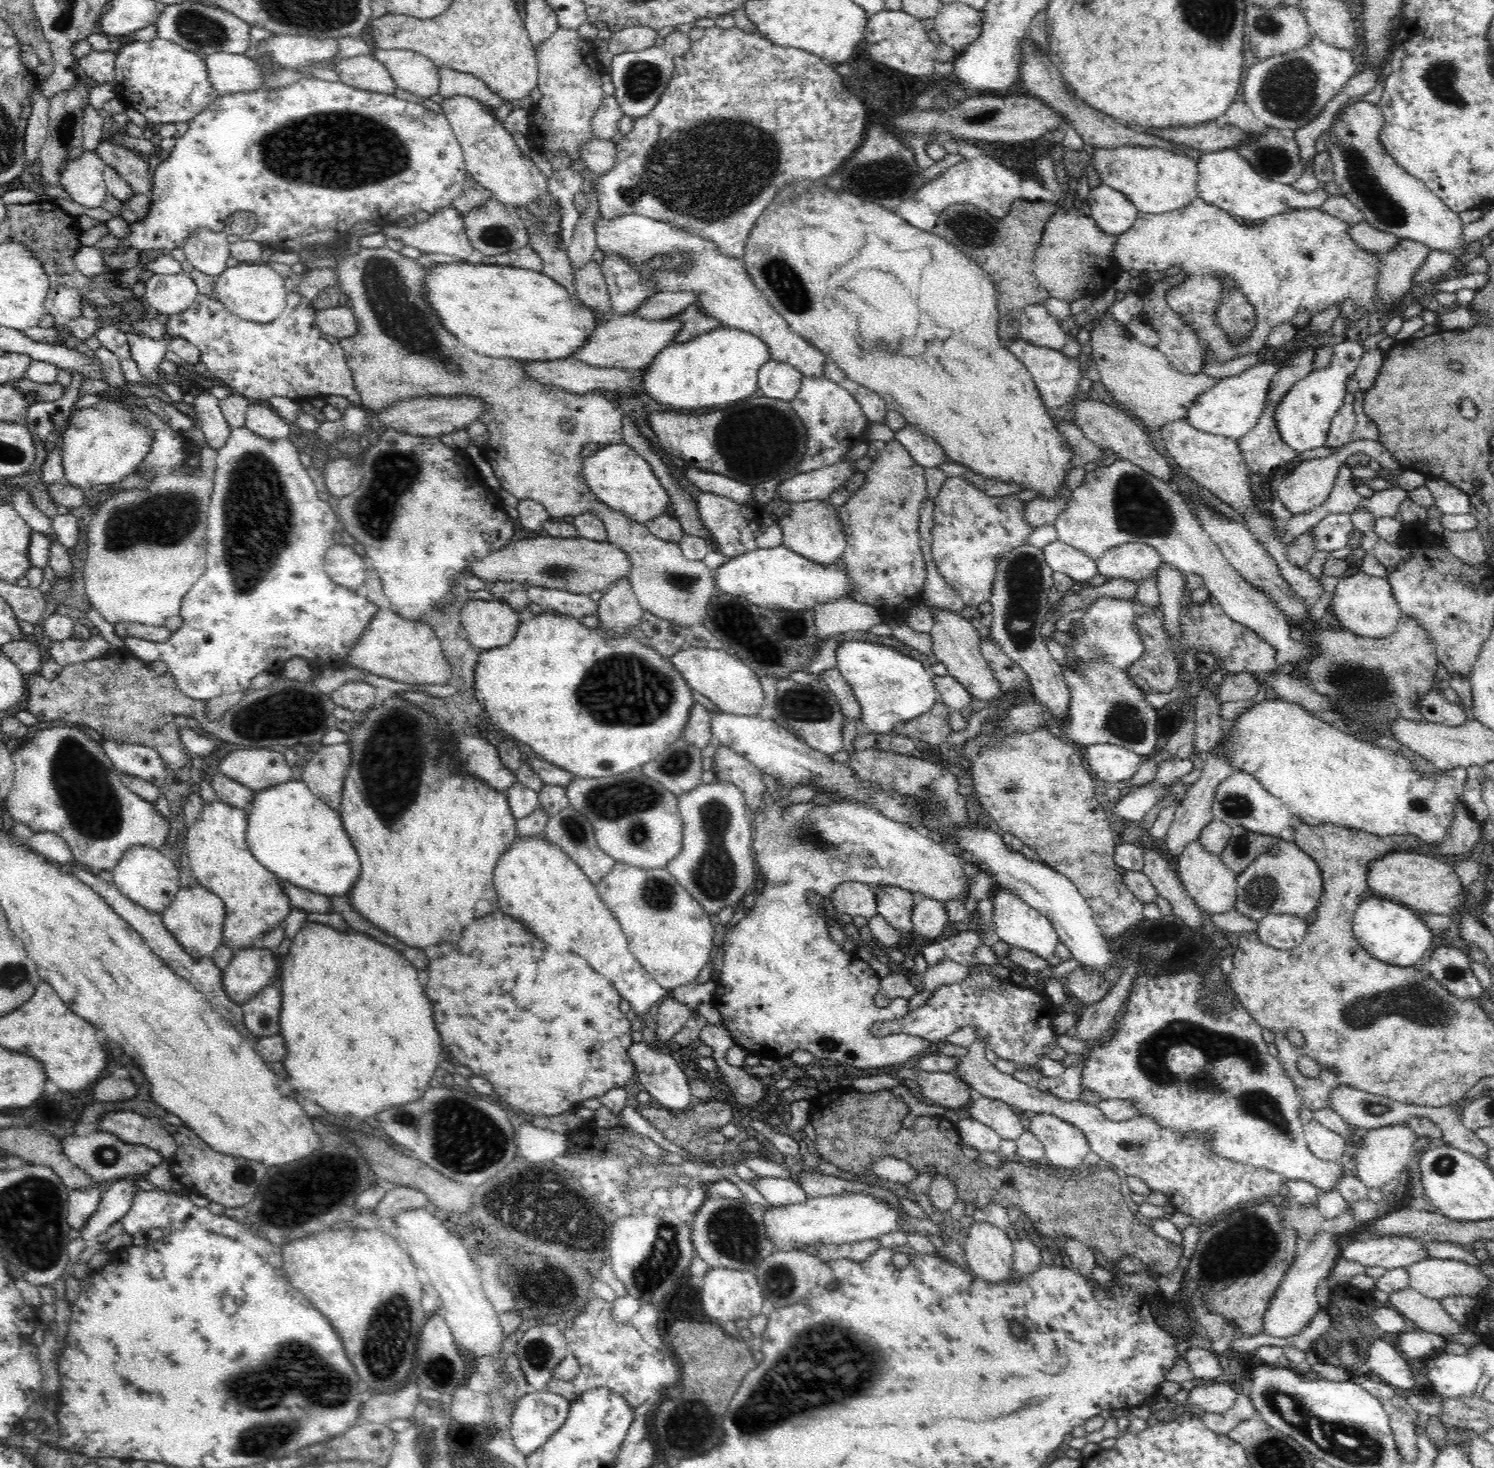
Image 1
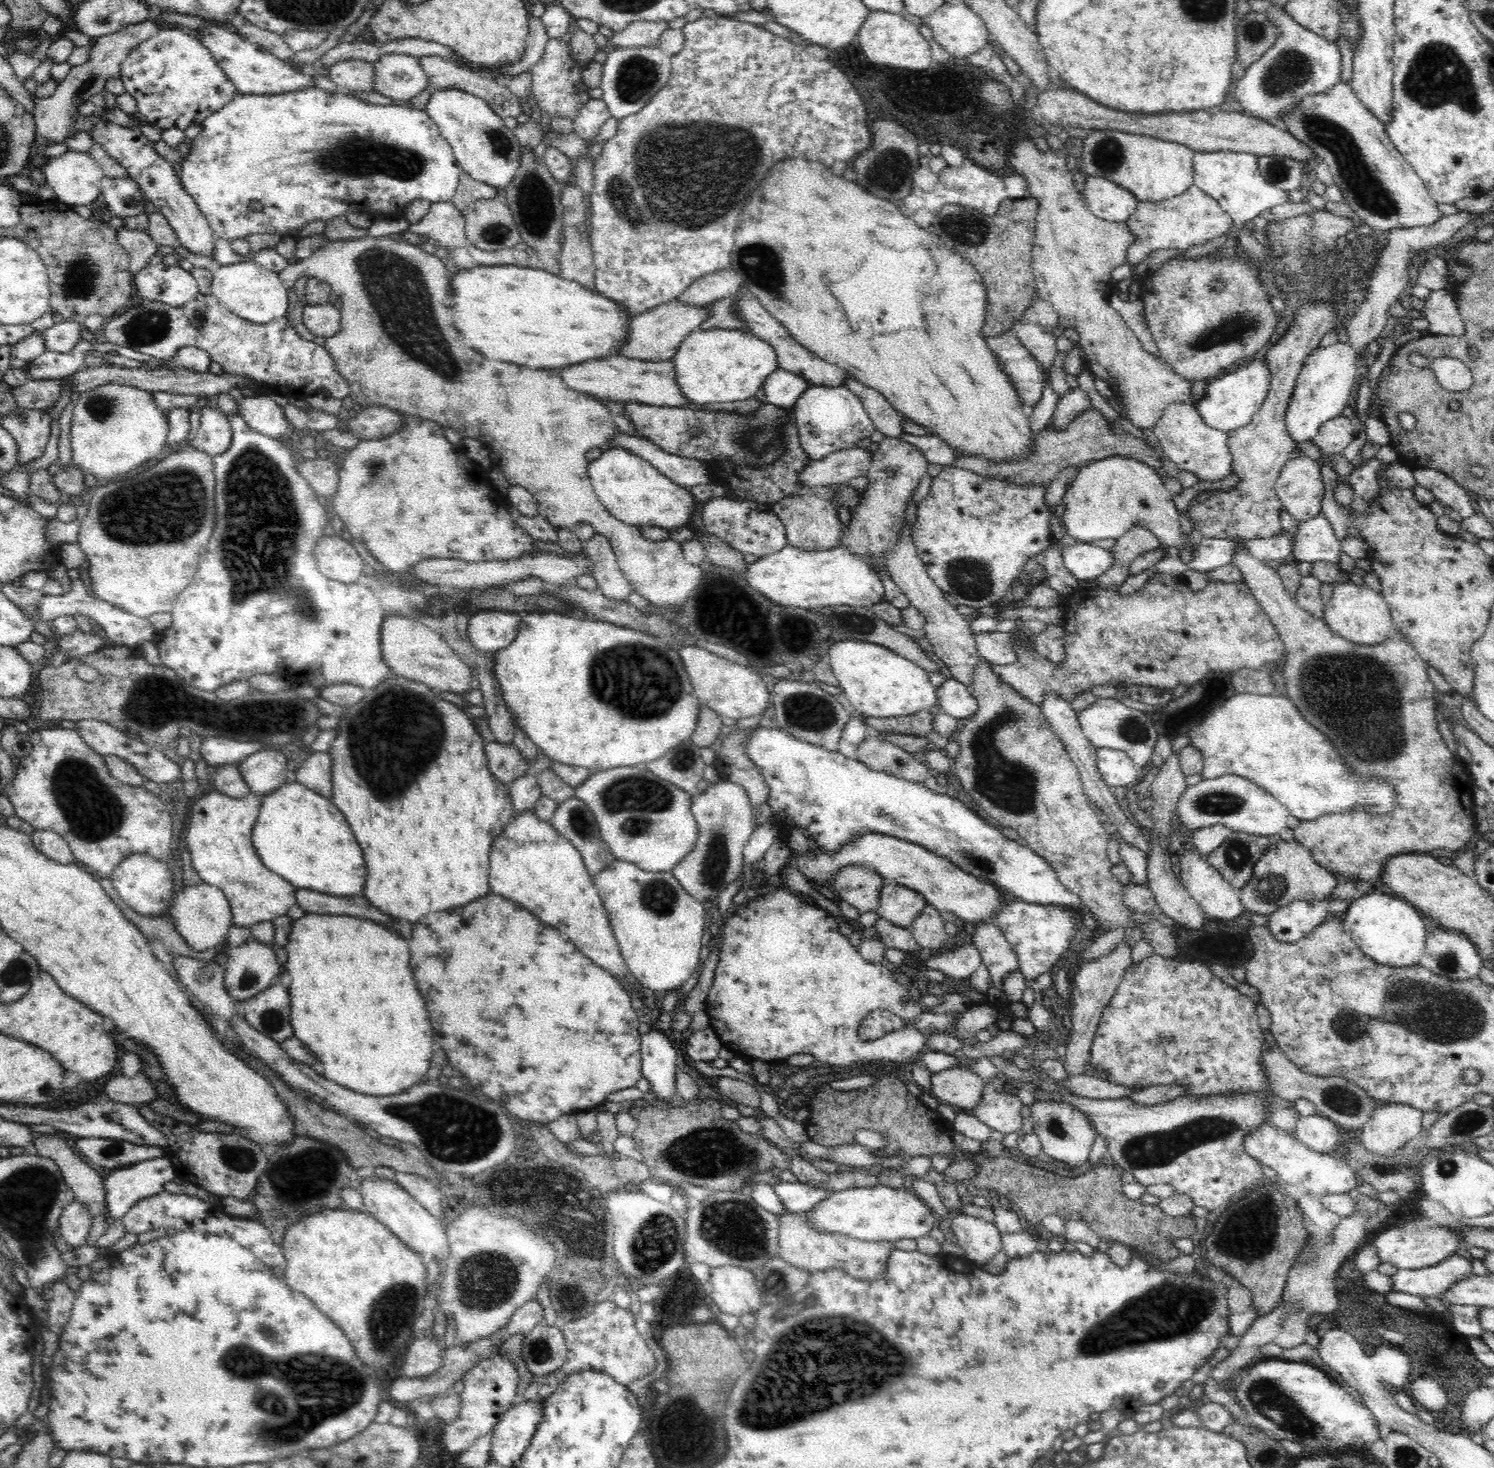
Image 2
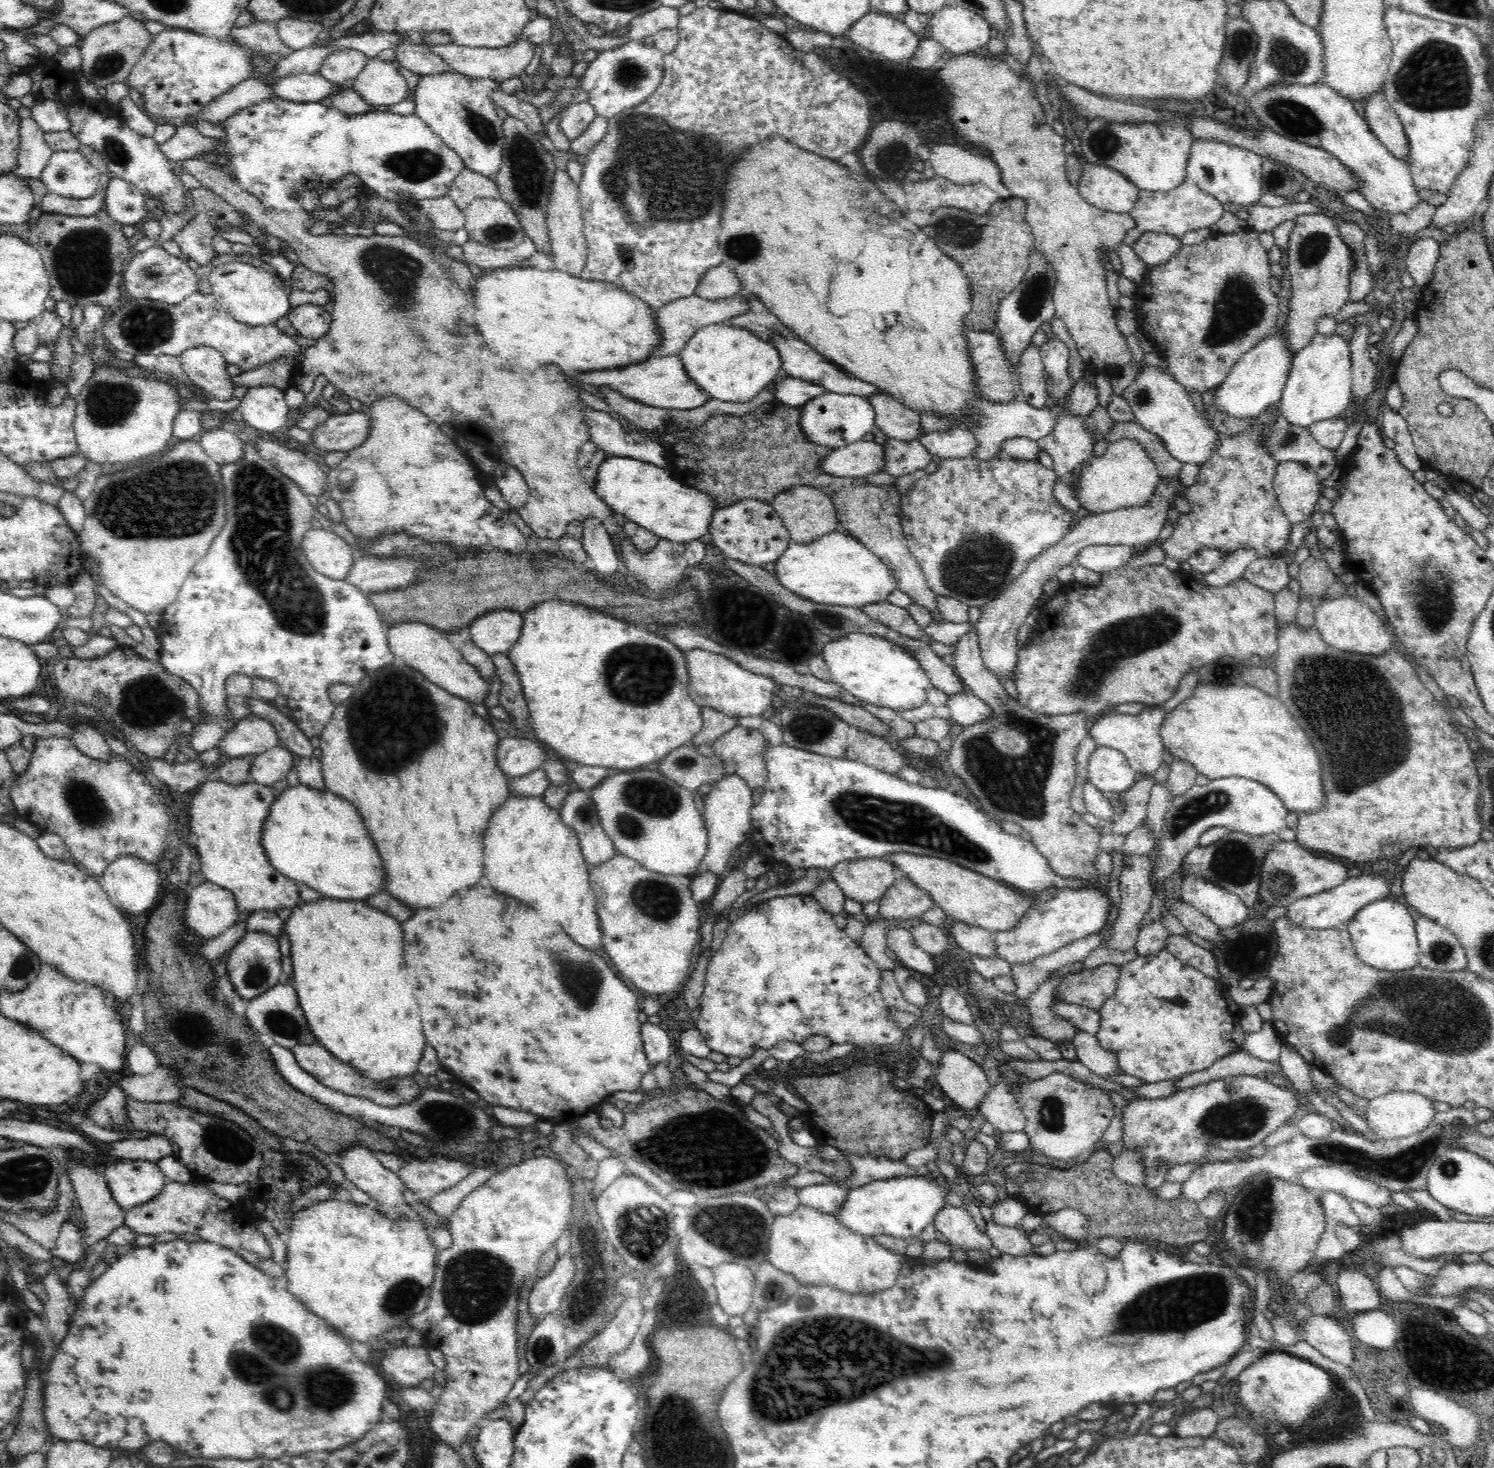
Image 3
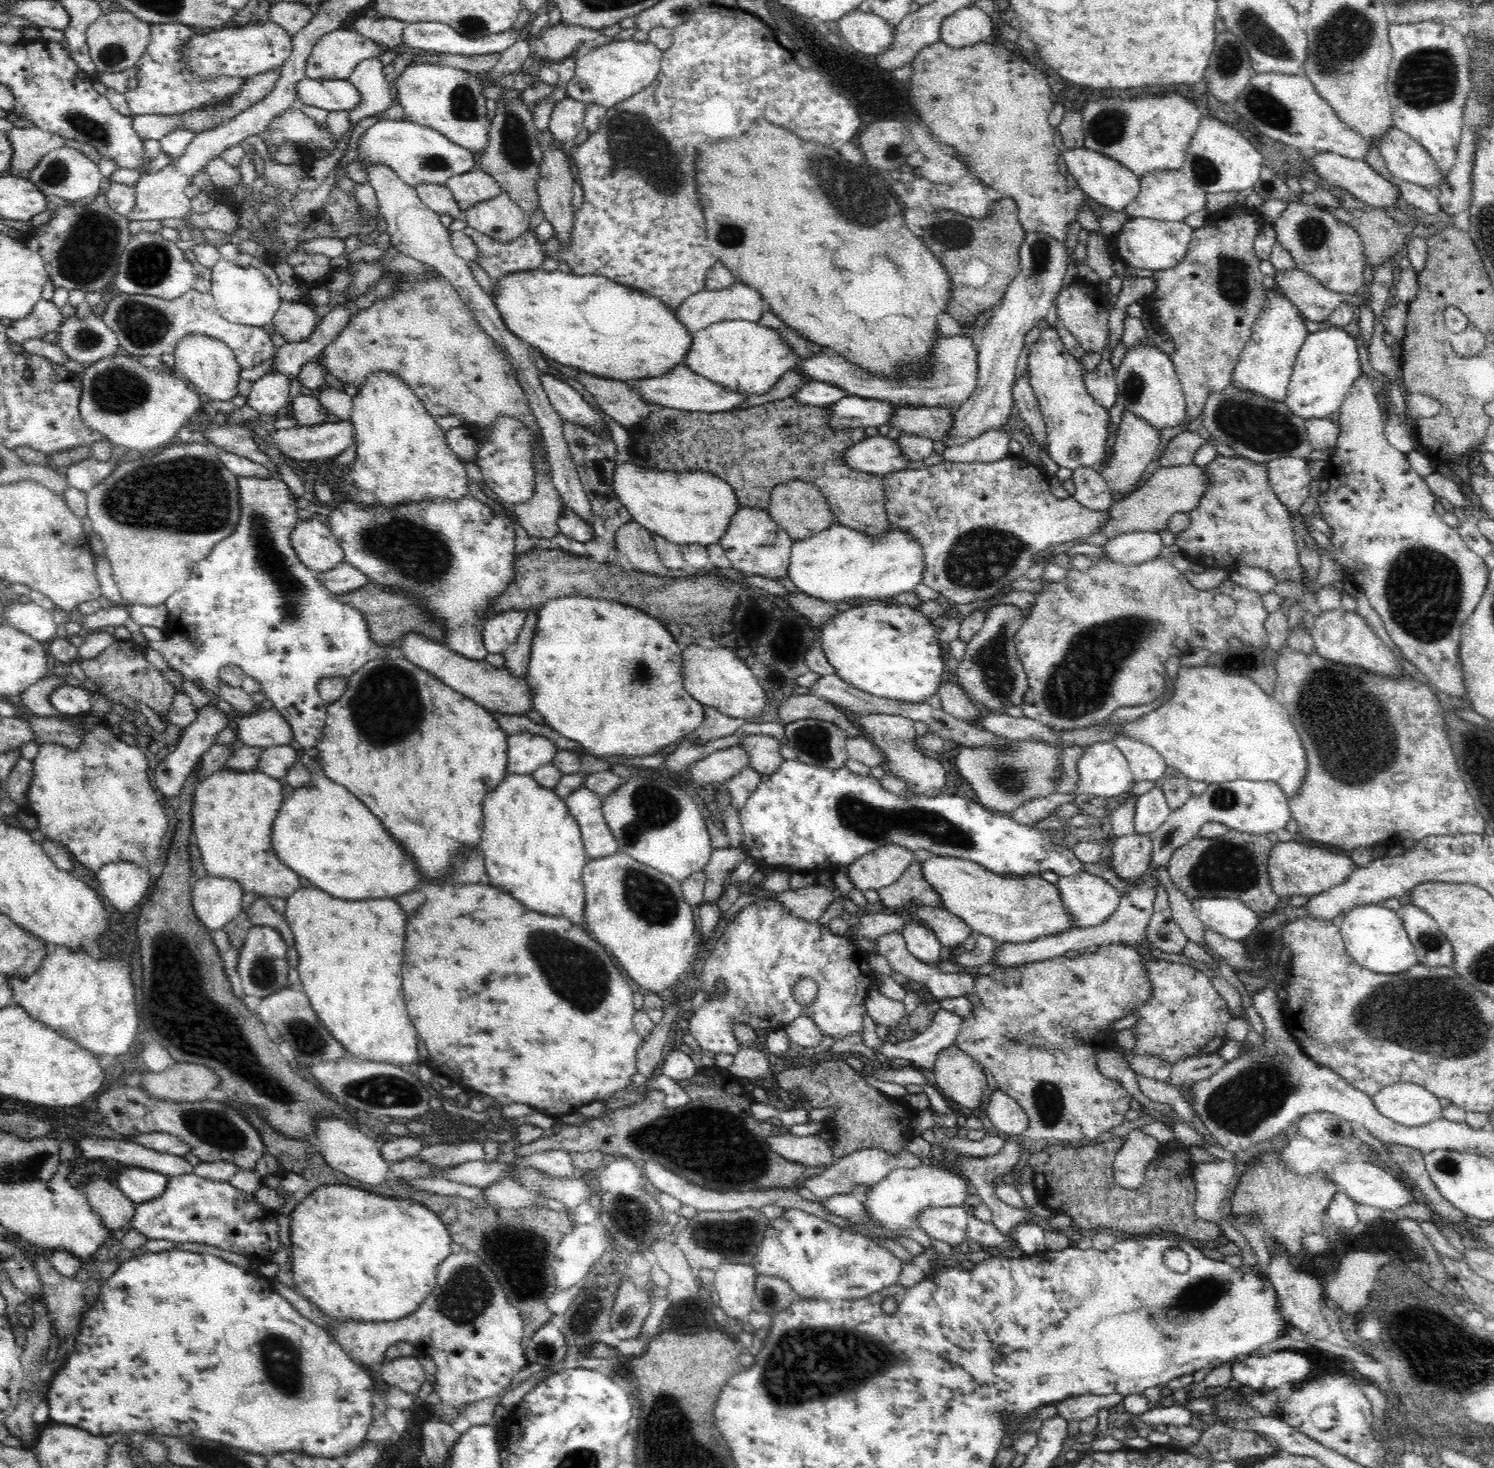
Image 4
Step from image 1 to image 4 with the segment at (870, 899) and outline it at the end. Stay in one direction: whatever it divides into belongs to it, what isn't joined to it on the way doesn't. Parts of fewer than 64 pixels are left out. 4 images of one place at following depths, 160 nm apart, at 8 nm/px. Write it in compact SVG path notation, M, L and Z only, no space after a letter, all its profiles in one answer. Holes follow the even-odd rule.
M890 844L864 854L847 865L847 875L853 888L862 893L866 890L878 891L896 882L912 862L915 862L915 856L911 850Z

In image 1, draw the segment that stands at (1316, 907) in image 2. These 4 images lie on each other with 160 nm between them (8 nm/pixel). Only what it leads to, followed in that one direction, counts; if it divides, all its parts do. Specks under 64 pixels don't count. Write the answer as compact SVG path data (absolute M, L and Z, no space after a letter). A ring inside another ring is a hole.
M1268 914L1259 922L1255 932L1258 933L1260 943L1275 950L1291 950L1303 942L1311 919L1288 914Z

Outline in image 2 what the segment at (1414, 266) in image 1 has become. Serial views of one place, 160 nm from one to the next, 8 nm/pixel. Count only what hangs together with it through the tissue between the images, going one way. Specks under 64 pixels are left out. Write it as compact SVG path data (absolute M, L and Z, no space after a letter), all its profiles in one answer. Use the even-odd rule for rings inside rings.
M1459 210L1459 214L1444 215L1440 221L1434 222L1432 226L1390 230L1388 243L1381 252L1379 261L1373 270L1371 279L1369 279L1365 299L1351 318L1346 329L1349 343L1354 347L1356 355L1362 356L1368 344L1382 334L1386 320L1389 318L1388 308L1398 301L1400 294L1408 287L1412 258L1424 258L1432 248L1446 244L1452 238L1452 235L1462 226L1466 226L1466 223L1470 220L1474 220L1473 213Z

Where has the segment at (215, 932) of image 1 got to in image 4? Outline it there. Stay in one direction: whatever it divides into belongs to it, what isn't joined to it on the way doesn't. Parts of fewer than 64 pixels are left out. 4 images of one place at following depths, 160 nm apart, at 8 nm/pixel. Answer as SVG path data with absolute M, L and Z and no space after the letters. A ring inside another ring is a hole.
M207 874L204 878L193 880L192 905L199 922L208 930L223 929L242 912L244 891L235 880L216 878Z

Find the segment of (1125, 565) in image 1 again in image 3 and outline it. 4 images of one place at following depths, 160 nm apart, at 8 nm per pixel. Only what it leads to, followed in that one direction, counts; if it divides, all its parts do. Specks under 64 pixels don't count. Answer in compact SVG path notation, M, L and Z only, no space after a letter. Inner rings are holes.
M1161 478L1153 500L1146 506L1136 506L1112 510L1102 514L1094 514L1079 520L1076 525L1064 535L1054 546L1044 550L1038 558L1028 564L1028 567L1011 585L1006 587L998 598L984 604L980 608L981 616L976 624L977 635L980 641L980 655L984 667L988 667L998 679L1015 677L1015 668L1018 660L1018 629L1025 623L1025 618L1036 606L1042 596L1042 586L1052 580L1060 568L1074 564L1080 550L1094 545L1142 546L1160 536L1161 530L1168 520L1168 510L1174 507L1176 496L1185 496L1187 488L1180 484L1178 478Z

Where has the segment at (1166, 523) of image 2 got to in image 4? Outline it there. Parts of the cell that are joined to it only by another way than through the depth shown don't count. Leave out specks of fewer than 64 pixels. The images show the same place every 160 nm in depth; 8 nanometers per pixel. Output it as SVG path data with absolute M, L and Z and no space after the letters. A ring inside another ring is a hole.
M1124 410L1124 416L1117 431L1112 457L1107 467L1104 467L1100 474L1110 491L1114 492L1114 494L1124 493L1128 496L1135 492L1142 476L1144 476L1144 472L1146 472L1146 468L1150 466L1151 461L1156 456L1157 446L1160 444L1161 432L1158 429L1154 429L1144 419L1136 417L1129 410Z

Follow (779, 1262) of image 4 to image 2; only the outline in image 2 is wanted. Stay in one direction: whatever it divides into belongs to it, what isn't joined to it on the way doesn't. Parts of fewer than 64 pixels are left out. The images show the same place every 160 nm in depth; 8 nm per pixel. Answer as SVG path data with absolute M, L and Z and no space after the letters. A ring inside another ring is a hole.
M803 1212L784 1213L779 1219L779 1225L780 1250L778 1250L778 1256L811 1273L840 1267L844 1273L848 1273L856 1279L874 1280L884 1274L890 1253L895 1249L894 1242L866 1241L843 1234L814 1230L803 1218Z

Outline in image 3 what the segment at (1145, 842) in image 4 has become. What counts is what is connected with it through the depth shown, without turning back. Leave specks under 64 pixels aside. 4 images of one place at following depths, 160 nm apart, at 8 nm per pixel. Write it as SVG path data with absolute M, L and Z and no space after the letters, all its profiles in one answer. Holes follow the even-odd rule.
M1130 854L1124 857L1123 871L1119 876L1120 910L1119 916L1114 924L1112 935L1108 938L1105 947L1116 952L1128 952L1135 948L1139 931L1141 930L1141 921L1151 908L1152 898L1154 898L1154 888L1152 888L1151 873L1153 864L1147 854Z

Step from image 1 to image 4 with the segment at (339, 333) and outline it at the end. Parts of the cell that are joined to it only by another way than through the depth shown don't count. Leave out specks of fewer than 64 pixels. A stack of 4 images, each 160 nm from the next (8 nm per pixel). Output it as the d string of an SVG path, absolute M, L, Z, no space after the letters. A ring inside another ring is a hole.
M302 301L280 302L272 323L288 343L308 340L319 321L317 311Z

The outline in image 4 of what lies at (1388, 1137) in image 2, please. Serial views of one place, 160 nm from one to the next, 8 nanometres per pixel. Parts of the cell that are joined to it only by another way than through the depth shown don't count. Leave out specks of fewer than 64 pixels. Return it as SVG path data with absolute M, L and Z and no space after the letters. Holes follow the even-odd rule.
M1396 1082L1371 1097L1381 1115L1398 1124L1415 1127L1443 1117L1438 1097L1413 1082Z

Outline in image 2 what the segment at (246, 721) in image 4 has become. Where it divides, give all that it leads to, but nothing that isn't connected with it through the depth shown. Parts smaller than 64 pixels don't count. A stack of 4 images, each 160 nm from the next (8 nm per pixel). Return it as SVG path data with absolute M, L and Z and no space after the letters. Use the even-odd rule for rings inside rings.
M205 737L201 742L201 758L211 765L230 765L239 763L253 752L269 748L261 742L238 742L226 737Z

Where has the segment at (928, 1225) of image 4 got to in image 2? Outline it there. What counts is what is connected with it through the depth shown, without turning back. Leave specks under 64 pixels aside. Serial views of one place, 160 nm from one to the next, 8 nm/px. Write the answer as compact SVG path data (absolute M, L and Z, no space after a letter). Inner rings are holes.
M960 1212L956 1217L952 1216L951 1228L957 1239L957 1244L960 1245L967 1254L965 1256L965 1261L968 1263L983 1268L996 1256L996 1254L998 1254L998 1252L1002 1252L1003 1232L1000 1232L993 1222L986 1222L984 1219L968 1216Z

